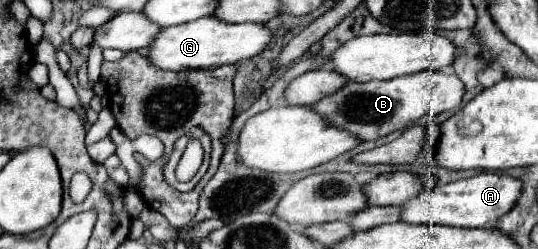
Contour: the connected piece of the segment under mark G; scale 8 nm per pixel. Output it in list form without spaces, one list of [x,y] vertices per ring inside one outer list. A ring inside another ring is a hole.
[[[204,17],[162,29],[150,45],[150,61],[160,69],[168,71],[212,69],[260,55],[260,51],[264,51],[270,45],[270,41],[272,31],[262,23],[226,23],[216,17]]]

